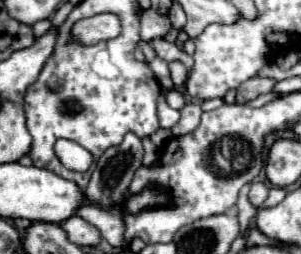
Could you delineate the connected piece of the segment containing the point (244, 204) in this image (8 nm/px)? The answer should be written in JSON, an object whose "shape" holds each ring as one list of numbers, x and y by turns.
{"shape":[[247,184,246,186,242,187,236,203,238,207,237,217,240,224,241,234,245,232,245,229,247,229,249,225,249,221,255,216,257,212,257,209,253,207,248,200,248,193,250,188,251,184]]}

